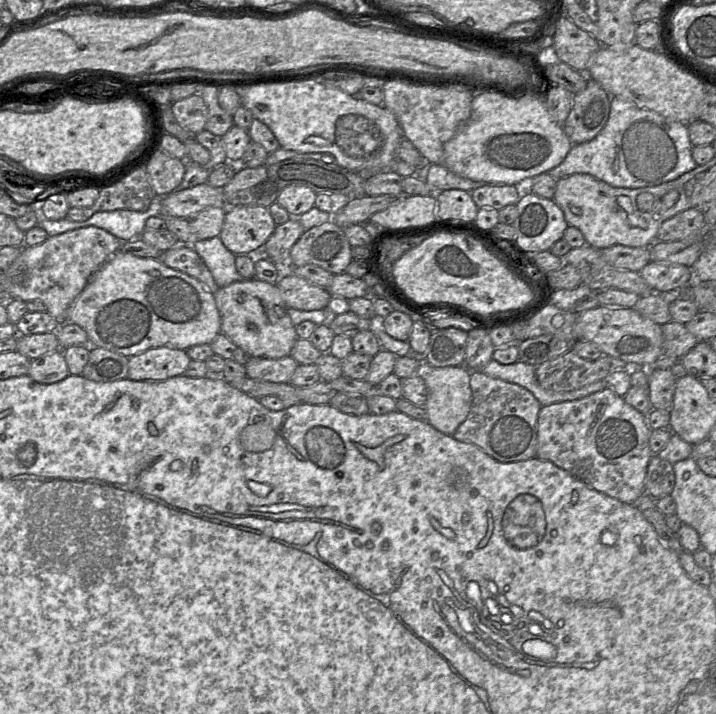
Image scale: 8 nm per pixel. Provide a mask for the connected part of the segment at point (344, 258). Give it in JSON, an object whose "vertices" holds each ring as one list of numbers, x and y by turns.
{"vertices":[[330,220,305,230,291,248,289,264,292,267,317,265,333,275,345,272,352,260,352,247,344,228]]}

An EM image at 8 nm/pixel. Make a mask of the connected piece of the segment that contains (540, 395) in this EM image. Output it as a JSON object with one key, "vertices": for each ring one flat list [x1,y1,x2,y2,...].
{"vertices":[[491,359,481,371,492,378,498,378,526,388,542,406,556,402,576,400,606,388,605,382,602,379,574,391,555,392,547,390,542,388,537,381,535,374,536,366,520,360,504,365]]}

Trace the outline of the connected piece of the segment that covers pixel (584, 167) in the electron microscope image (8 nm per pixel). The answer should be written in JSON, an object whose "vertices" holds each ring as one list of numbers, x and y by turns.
{"vertices":[[611,96,609,118,604,128,591,141,573,144,565,159,547,173,557,181,572,174,586,173,618,188,657,186,675,180,698,166,692,157,692,148,687,124,640,108,632,101]]}

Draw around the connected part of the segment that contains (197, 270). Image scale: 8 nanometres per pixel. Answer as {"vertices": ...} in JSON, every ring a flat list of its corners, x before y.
{"vertices":[[179,245,161,252,157,258,163,264,195,277,214,294,219,287,203,260,191,245]]}

